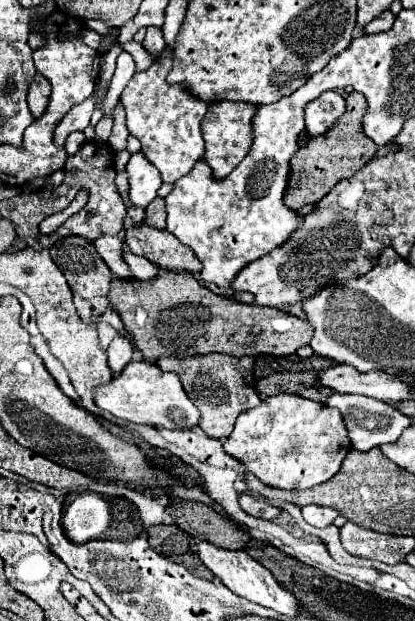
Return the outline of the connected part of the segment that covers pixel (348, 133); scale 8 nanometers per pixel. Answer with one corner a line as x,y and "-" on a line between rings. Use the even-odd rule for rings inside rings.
352,91
346,97
346,113
332,125
332,129
320,137
310,137
306,145
302,145
290,161
290,175
288,175
288,187
284,195
284,205
290,205
290,209
300,209
304,205
318,203
338,181
352,177
358,169
362,169
374,155
376,145
370,137
366,137
360,129
360,121
366,113
366,99
362,93

